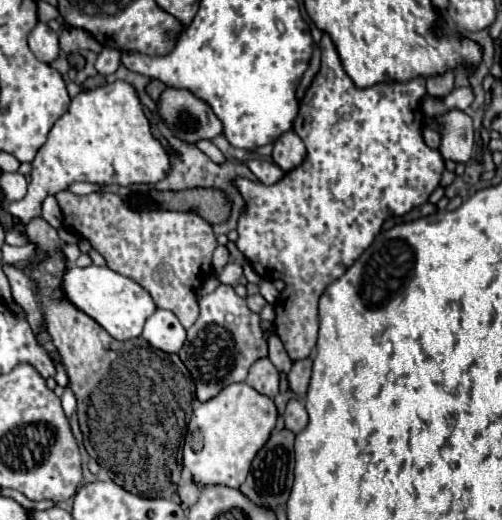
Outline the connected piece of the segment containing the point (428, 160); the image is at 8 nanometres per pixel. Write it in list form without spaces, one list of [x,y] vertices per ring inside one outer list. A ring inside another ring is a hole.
[[[328,34],[322,36],[320,52],[320,72],[312,80],[306,96],[300,100],[300,112],[294,120],[294,132],[306,146],[304,162],[272,186],[250,182],[248,178],[238,182],[238,190],[246,206],[238,218],[236,246],[248,258],[256,274],[286,282],[286,290],[274,304],[274,332],[280,336],[290,360],[308,358],[316,346],[318,298],[332,282],[332,270],[338,264],[348,268],[372,244],[388,216],[402,216],[428,202],[444,172],[444,158],[438,150],[428,148],[422,138],[422,126],[426,120],[420,108],[420,100],[426,96],[424,78],[414,78],[404,84],[392,82],[376,84],[372,88],[356,88],[342,70],[338,52]],[[264,268],[272,268],[276,274],[264,274]]]

